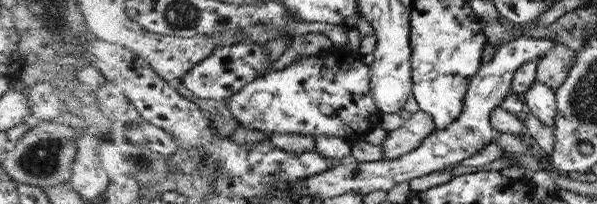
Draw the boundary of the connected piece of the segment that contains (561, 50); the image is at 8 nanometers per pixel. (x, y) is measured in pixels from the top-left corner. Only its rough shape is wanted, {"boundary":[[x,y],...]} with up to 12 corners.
{"boundary":[[558,44],[538,59],[536,80],[555,91],[577,52]]}

